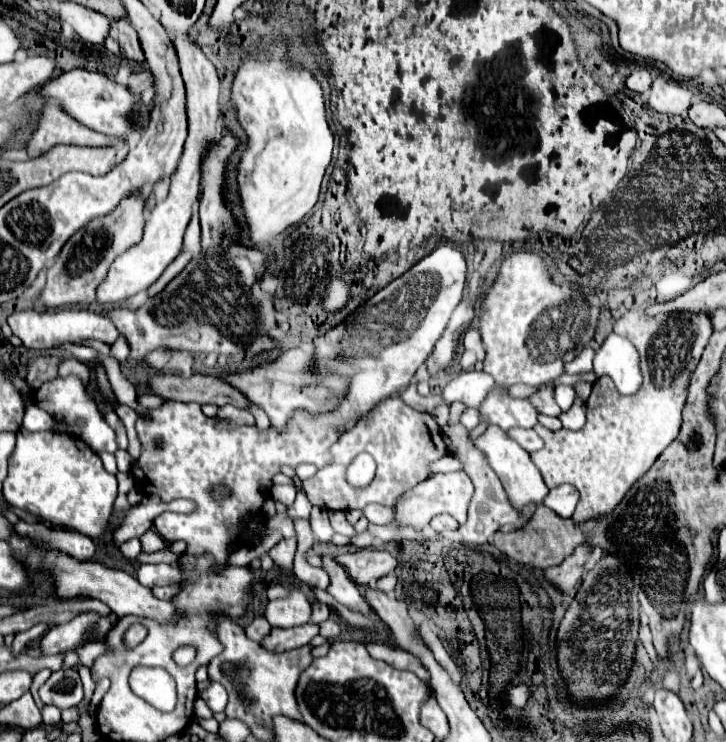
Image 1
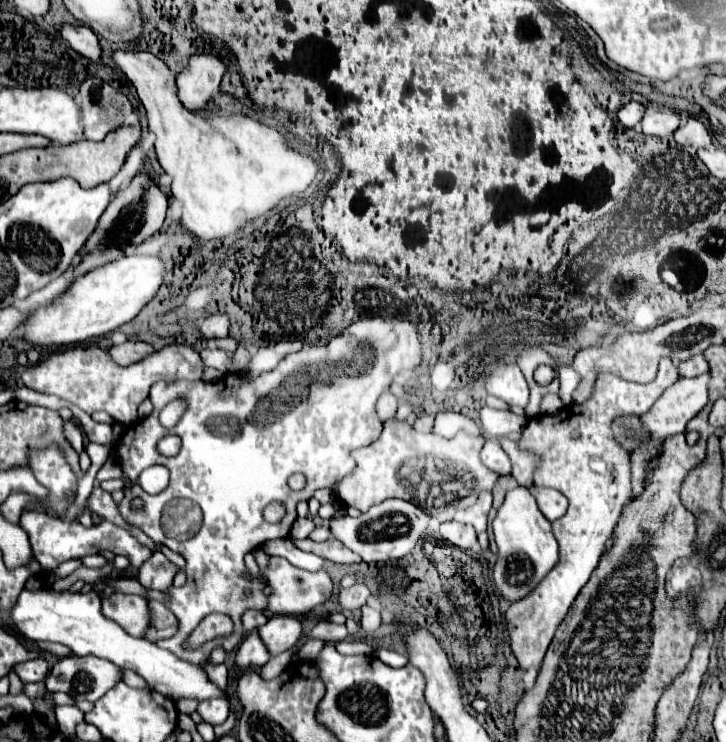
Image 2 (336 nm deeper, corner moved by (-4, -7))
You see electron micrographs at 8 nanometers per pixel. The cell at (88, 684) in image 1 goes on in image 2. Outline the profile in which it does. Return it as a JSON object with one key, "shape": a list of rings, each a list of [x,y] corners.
{"shape":[[[122,669],[122,680],[125,683],[134,688],[143,688],[147,686],[146,681],[136,674],[134,671]]]}

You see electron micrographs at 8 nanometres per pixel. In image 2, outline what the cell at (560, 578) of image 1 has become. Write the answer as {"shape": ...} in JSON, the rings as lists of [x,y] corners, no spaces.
{"shape":[[[670,358],[660,360],[658,376],[650,384],[628,382],[614,374],[600,374],[588,402],[580,406],[568,404],[554,416],[540,414],[528,420],[518,444],[534,450],[542,458],[534,472],[534,484],[560,490],[570,500],[570,506],[562,518],[552,522],[552,532],[560,544],[558,564],[544,576],[532,594],[516,600],[506,612],[510,646],[522,670],[542,662],[558,624],[564,620],[570,604],[598,566],[606,542],[614,536],[622,510],[632,502],[630,452],[616,442],[612,422],[616,418],[646,414],[660,394],[678,378],[678,364]]]}

